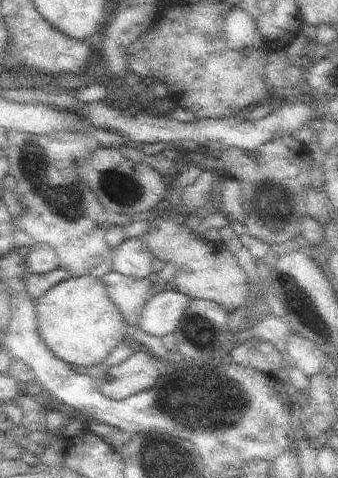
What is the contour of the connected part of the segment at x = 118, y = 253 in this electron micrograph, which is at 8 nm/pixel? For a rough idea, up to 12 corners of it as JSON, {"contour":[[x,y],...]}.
{"contour":[[143,239],[113,251],[113,271],[135,281],[153,273]]}

